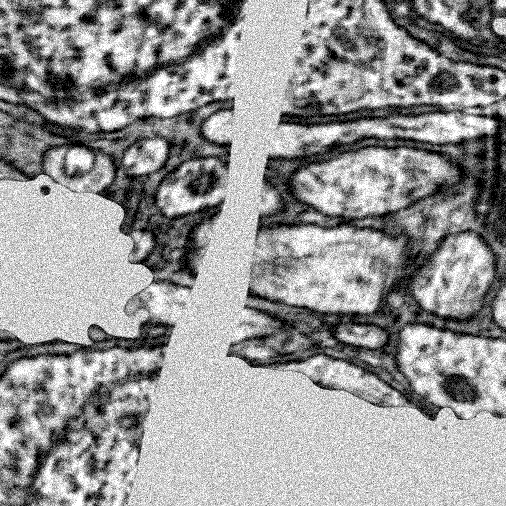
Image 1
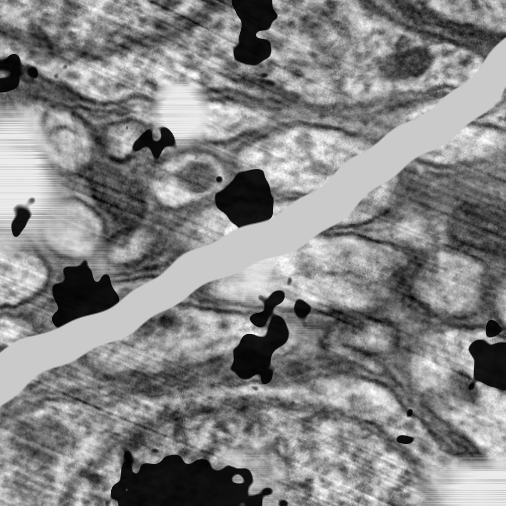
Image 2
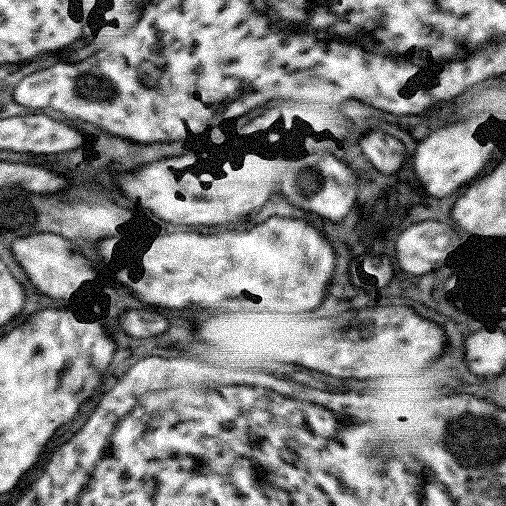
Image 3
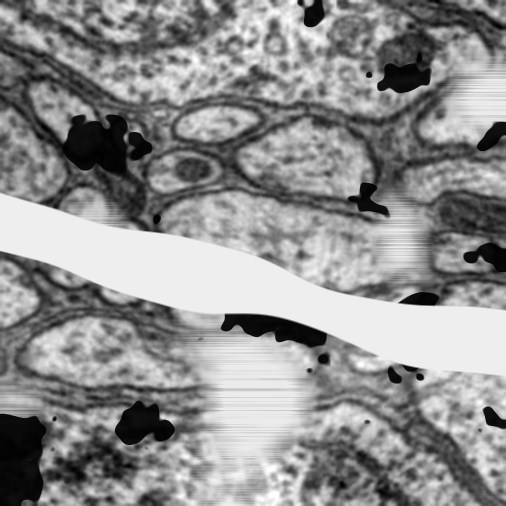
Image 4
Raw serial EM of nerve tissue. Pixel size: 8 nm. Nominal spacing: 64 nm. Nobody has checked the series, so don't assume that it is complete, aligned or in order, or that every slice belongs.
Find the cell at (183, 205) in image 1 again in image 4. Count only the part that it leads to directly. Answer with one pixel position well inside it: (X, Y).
(178, 170)

